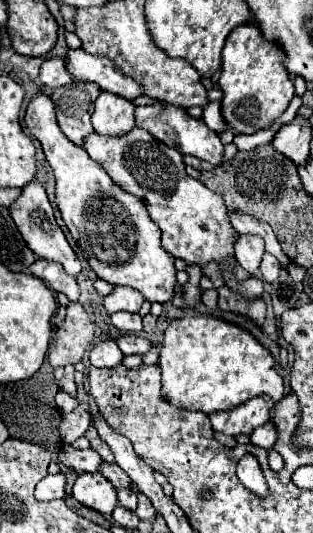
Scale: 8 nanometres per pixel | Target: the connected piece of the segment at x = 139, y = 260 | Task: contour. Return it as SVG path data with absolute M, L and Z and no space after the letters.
M43 90L31 98L27 110L25 110L25 126L29 128L29 132L41 142L41 148L45 152L45 158L49 162L49 166L53 168L55 174L55 202L59 206L61 218L67 226L67 230L71 232L73 240L77 242L79 250L83 252L83 256L87 258L89 266L93 268L93 272L103 278L105 282L117 286L129 286L139 290L149 302L167 302L173 298L173 290L175 290L175 258L171 254L167 254L161 248L161 232L159 226L153 224L153 220L147 214L145 204L135 198L133 194L125 192L121 186L117 186L111 176L95 162L89 158L87 150L81 146L75 146L67 140L67 136L63 136L57 120L55 120L55 106L51 102L51 98L47 94L43 94Z

